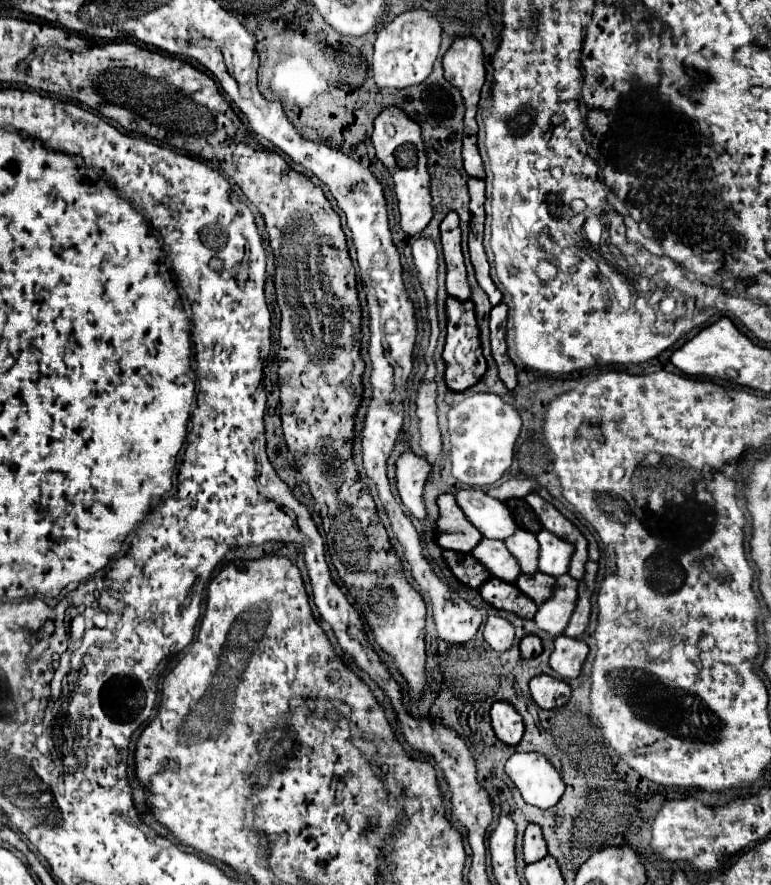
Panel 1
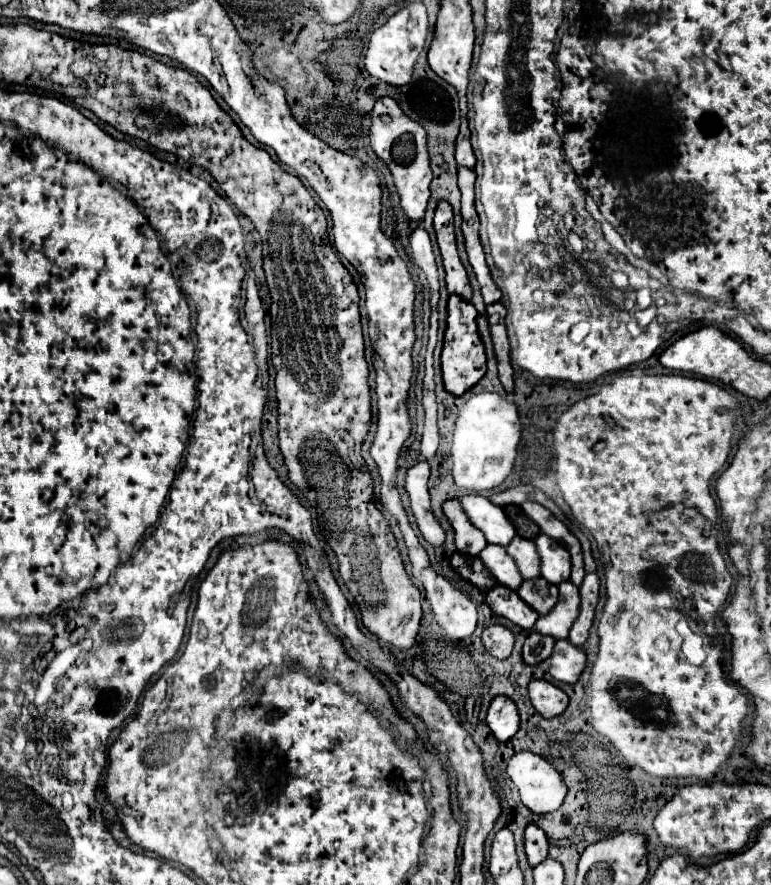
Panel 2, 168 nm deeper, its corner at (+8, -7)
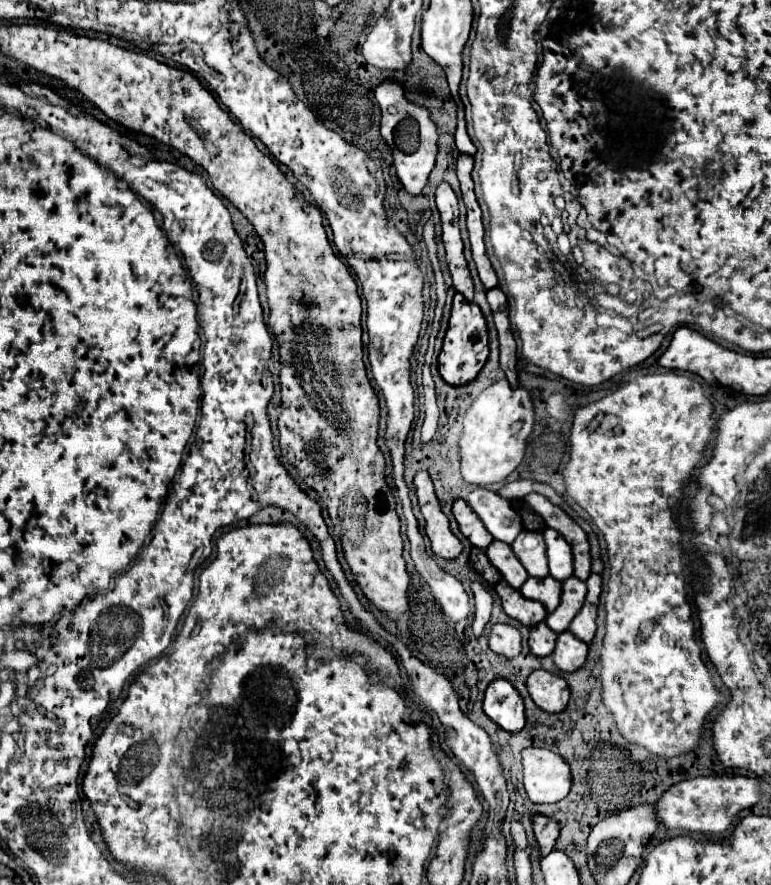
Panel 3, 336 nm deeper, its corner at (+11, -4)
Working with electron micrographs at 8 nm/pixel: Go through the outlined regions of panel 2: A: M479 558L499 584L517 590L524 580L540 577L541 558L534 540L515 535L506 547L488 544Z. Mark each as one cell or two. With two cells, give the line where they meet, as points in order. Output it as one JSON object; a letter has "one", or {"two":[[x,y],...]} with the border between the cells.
{"A":{"two":[[506,547],[506,552],[516,564],[520,575],[524,579]]}}

